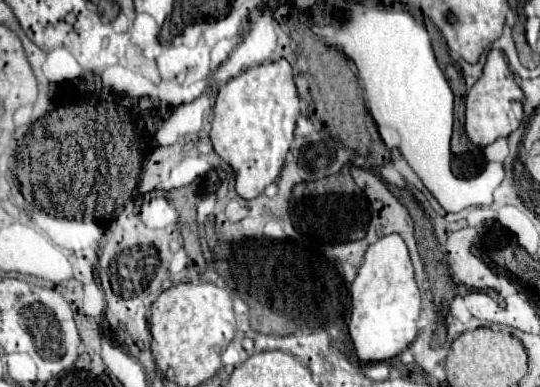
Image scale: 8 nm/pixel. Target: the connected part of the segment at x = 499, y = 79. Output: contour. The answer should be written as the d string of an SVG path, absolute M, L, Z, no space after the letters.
M491 50L483 68L481 78L467 92L467 120L465 130L473 144L487 146L501 136L509 136L523 122L523 90L517 86L513 74L509 72L505 54L501 50Z

